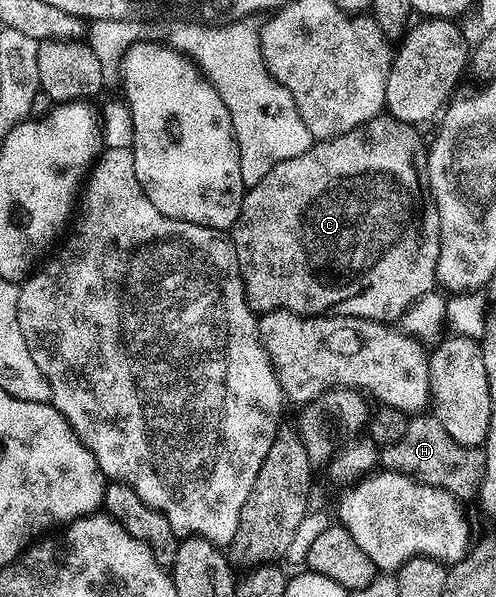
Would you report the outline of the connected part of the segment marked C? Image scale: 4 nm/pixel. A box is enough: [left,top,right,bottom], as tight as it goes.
[230,114,440,322]

